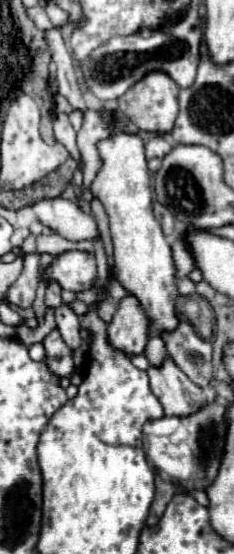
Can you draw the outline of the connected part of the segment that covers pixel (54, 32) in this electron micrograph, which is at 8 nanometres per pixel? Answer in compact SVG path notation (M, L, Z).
M51 29L45 33L53 61L57 63L57 83L59 83L59 93L71 103L71 107L75 111L85 113L87 111L87 103L85 97L81 93L79 81L75 77L75 67L73 67L73 57L69 53L69 49L65 47L65 41L59 33L59 29Z

